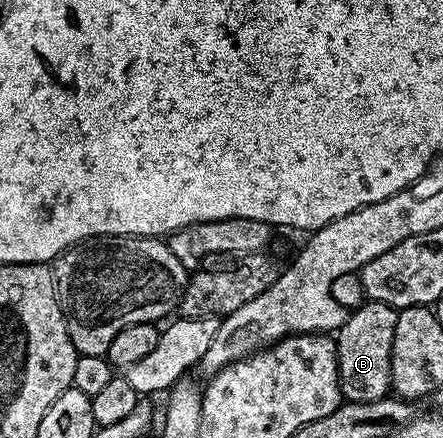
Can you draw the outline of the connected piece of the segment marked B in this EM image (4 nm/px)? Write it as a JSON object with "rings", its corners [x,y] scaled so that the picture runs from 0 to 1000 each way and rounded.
{"rings":[[[826,687],[786,712],[779,737],[756,765],[772,913],[835,920],[867,911],[880,900],[883,797],[896,712],[898,703],[840,687]]]}

